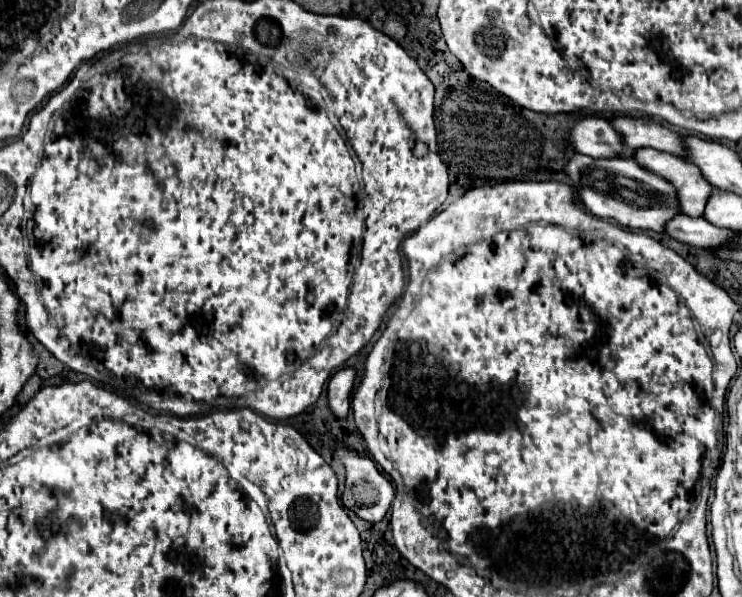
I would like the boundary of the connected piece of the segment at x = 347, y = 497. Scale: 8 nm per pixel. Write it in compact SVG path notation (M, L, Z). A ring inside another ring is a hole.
M337 443L337 455L343 459L345 469L347 469L347 483L345 483L345 491L341 495L341 501L347 509L355 511L361 519L369 521L369 523L377 523L385 517L387 509L391 507L391 501L395 497L395 489L393 483L387 481L385 475L379 473L379 469L375 467L373 459L369 457L359 457L355 451L347 449L343 443Z

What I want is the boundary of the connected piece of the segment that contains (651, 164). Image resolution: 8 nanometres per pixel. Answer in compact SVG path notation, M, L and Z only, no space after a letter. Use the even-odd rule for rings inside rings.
M635 149L633 159L647 171L663 177L669 181L677 191L677 203L683 209L683 213L691 217L701 217L705 209L705 199L713 193L713 187L703 179L697 167L693 167L687 161L681 161L681 157L655 151L655 149Z

